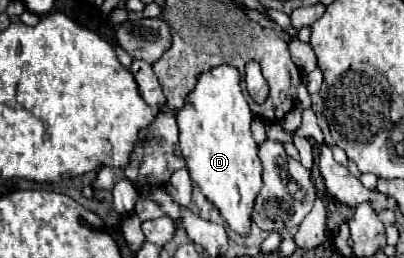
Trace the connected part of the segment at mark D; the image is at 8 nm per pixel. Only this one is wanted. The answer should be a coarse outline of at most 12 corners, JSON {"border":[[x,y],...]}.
{"border":[[238,68],[200,72],[176,122],[190,178],[246,236],[262,188]]}

